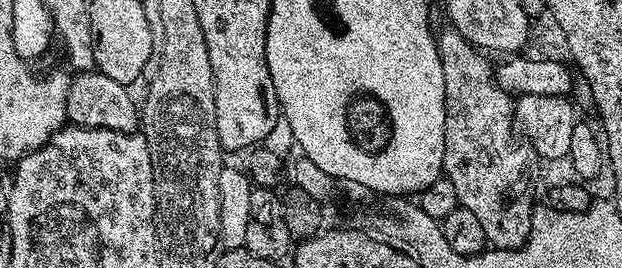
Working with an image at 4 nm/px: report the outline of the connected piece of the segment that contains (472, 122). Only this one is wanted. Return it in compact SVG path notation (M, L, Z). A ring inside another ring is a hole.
M483 54L479 65L451 65L449 59L441 55L441 69L445 73L445 157L443 158L443 175L457 189L460 207L469 209L469 213L477 216L477 221L481 229L485 229L485 237L492 248L500 251L513 251L523 246L523 242L529 237L531 232L531 212L533 202L531 203L531 179L527 176L527 171L523 168L523 159L515 152L515 135L517 139L517 127L513 122L515 118L516 100L505 89L501 89L495 83L495 72L488 56Z

